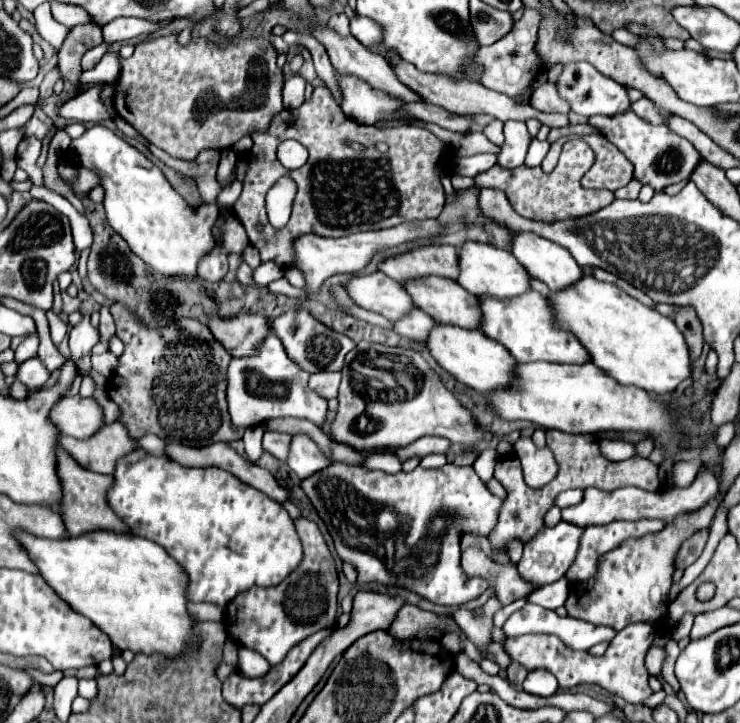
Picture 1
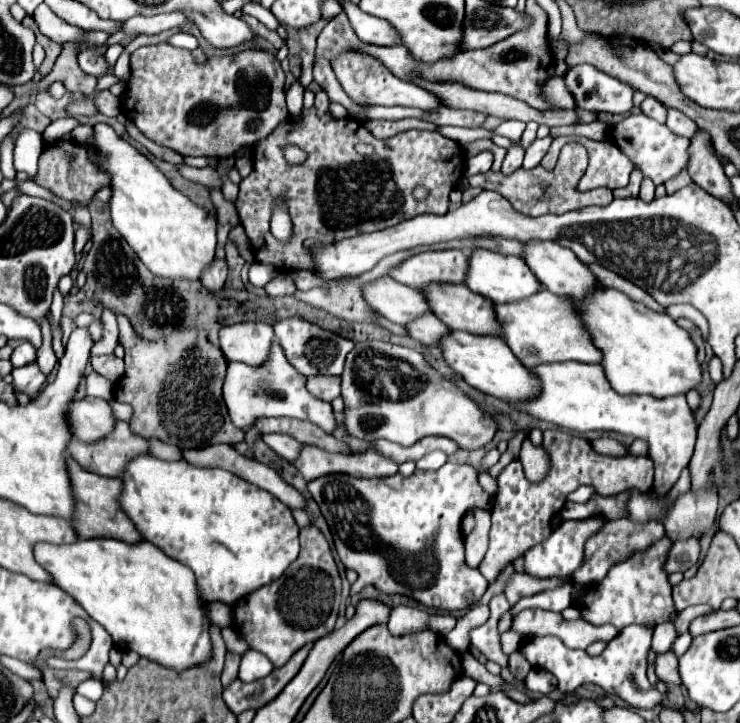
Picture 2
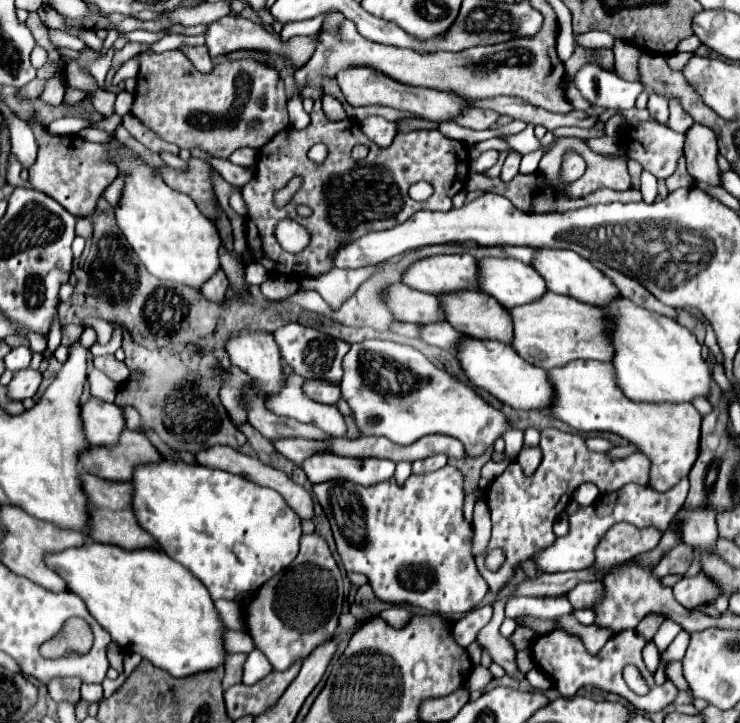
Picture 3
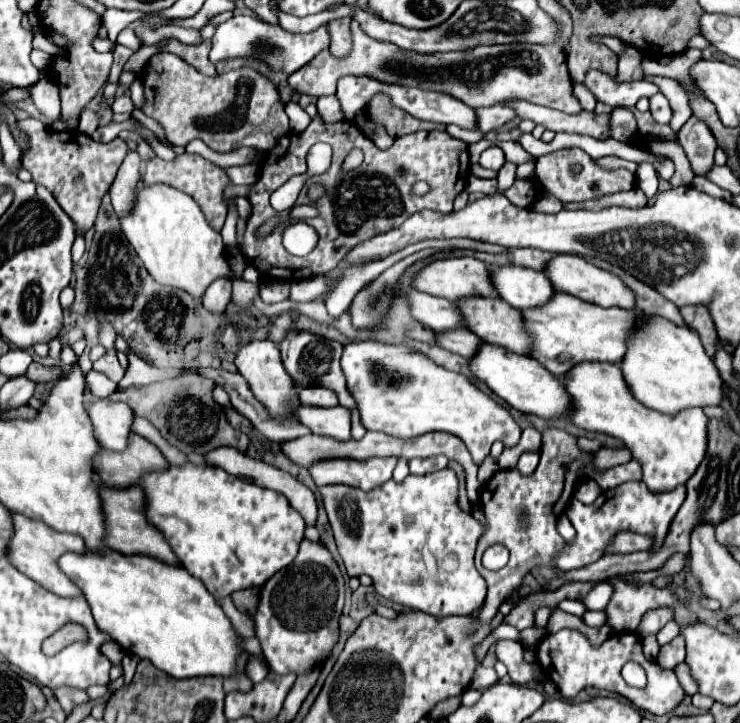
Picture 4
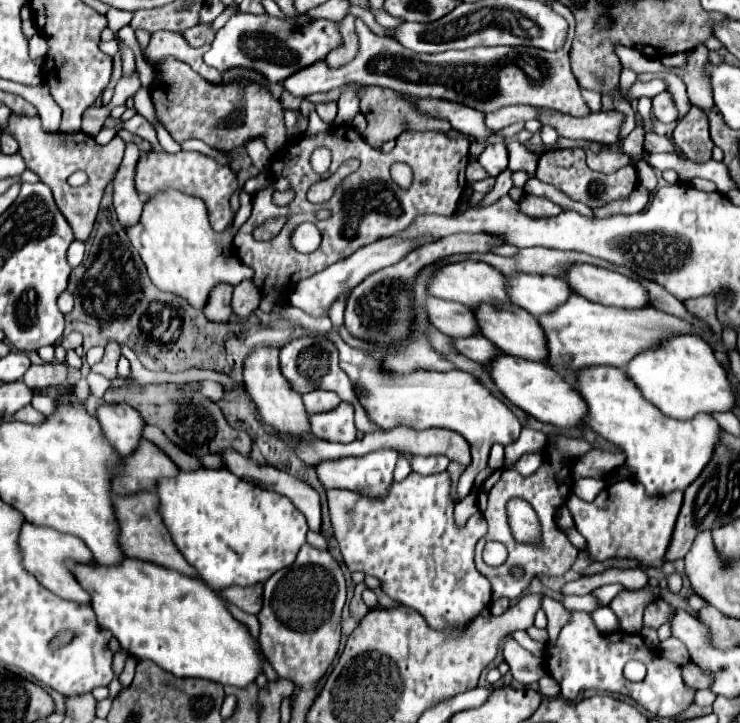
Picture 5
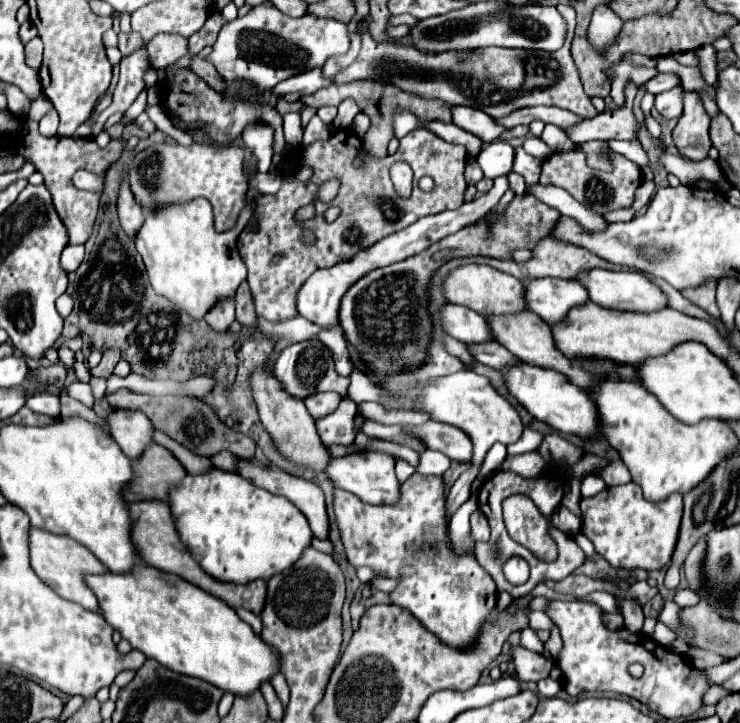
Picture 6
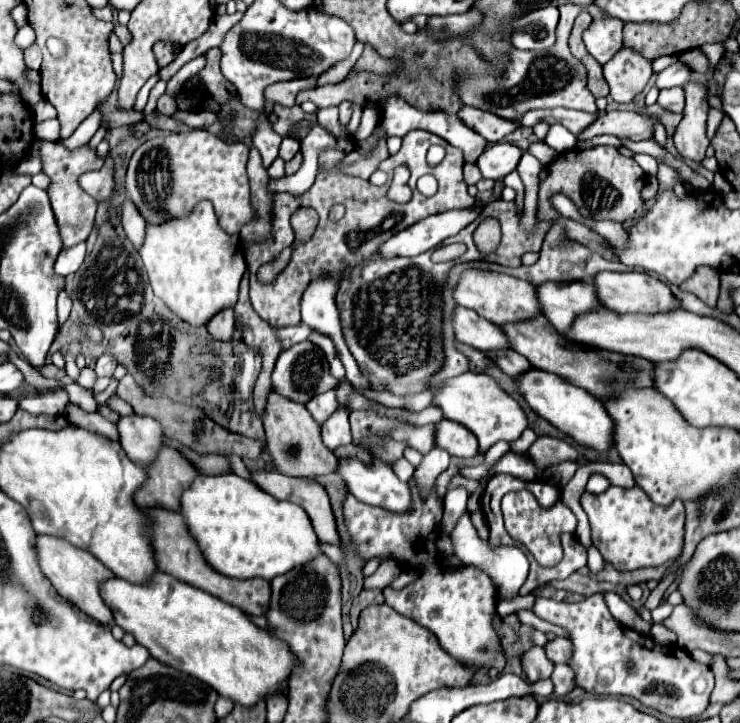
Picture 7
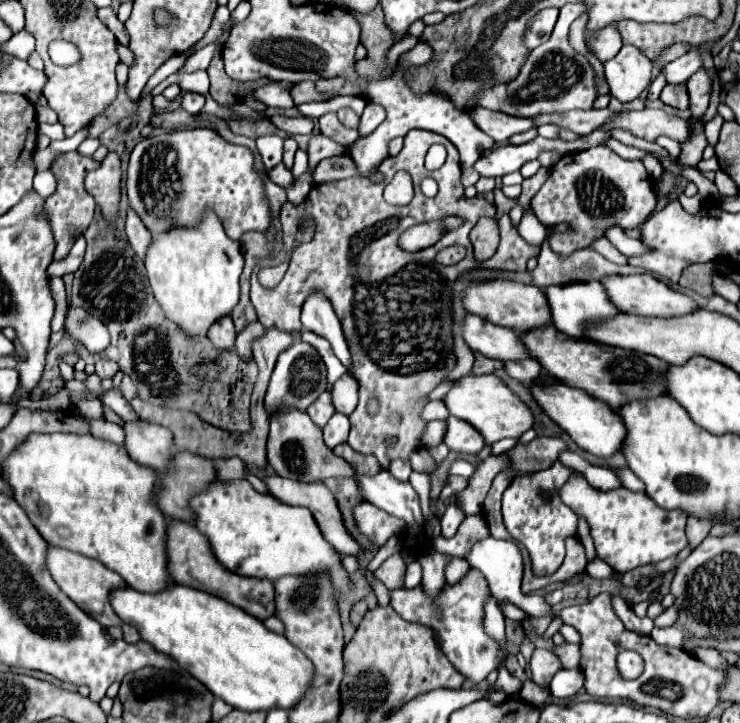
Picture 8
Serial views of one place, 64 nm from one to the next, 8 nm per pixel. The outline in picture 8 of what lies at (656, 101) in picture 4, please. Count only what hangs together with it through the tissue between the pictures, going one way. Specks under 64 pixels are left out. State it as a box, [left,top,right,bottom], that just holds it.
[660,84,688,110]

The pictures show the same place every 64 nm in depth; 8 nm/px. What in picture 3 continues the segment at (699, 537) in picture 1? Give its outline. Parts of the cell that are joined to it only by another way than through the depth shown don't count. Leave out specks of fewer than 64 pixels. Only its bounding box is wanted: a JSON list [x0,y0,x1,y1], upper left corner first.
[654,542,694,578]

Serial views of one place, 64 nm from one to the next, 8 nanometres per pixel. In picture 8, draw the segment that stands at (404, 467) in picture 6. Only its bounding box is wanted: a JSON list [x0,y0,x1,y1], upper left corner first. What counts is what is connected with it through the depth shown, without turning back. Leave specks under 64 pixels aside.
[388,460,412,482]

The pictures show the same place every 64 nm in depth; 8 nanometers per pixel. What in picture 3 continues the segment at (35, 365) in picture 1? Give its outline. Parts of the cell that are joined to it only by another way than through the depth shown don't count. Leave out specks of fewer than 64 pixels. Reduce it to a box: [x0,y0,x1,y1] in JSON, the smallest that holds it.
[8,368,42,400]

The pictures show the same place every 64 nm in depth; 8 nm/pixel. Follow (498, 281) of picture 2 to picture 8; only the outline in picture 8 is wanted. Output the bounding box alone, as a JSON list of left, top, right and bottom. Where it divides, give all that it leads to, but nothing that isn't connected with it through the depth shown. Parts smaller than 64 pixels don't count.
[544,280,618,338]

